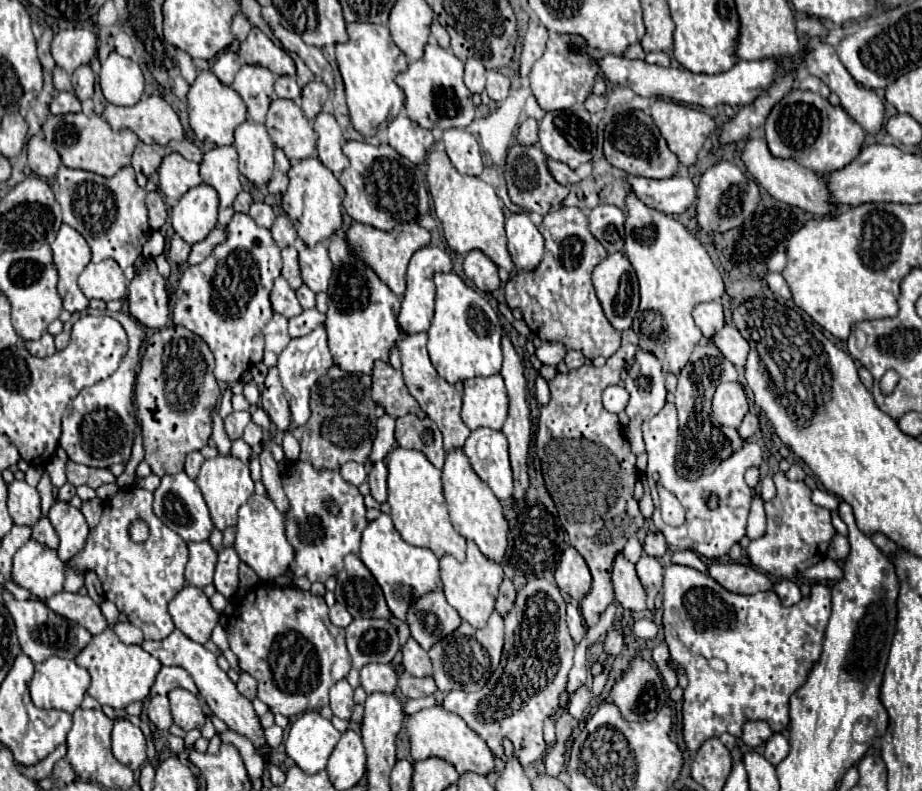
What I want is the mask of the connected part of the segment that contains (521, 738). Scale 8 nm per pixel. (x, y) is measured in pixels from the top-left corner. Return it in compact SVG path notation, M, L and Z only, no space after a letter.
M533 578L517 592L517 600L511 612L505 616L505 648L499 668L493 672L485 688L481 688L479 692L451 690L443 700L443 710L459 714L467 722L467 726L471 726L471 730L475 730L485 740L489 750L503 762L507 762L507 754L503 750L503 738L511 740L515 758L521 762L521 766L527 766L545 752L543 724L547 718L553 718L559 712L559 698L567 686L567 674L573 666L573 652L575 642L565 624L565 600L557 584Z

